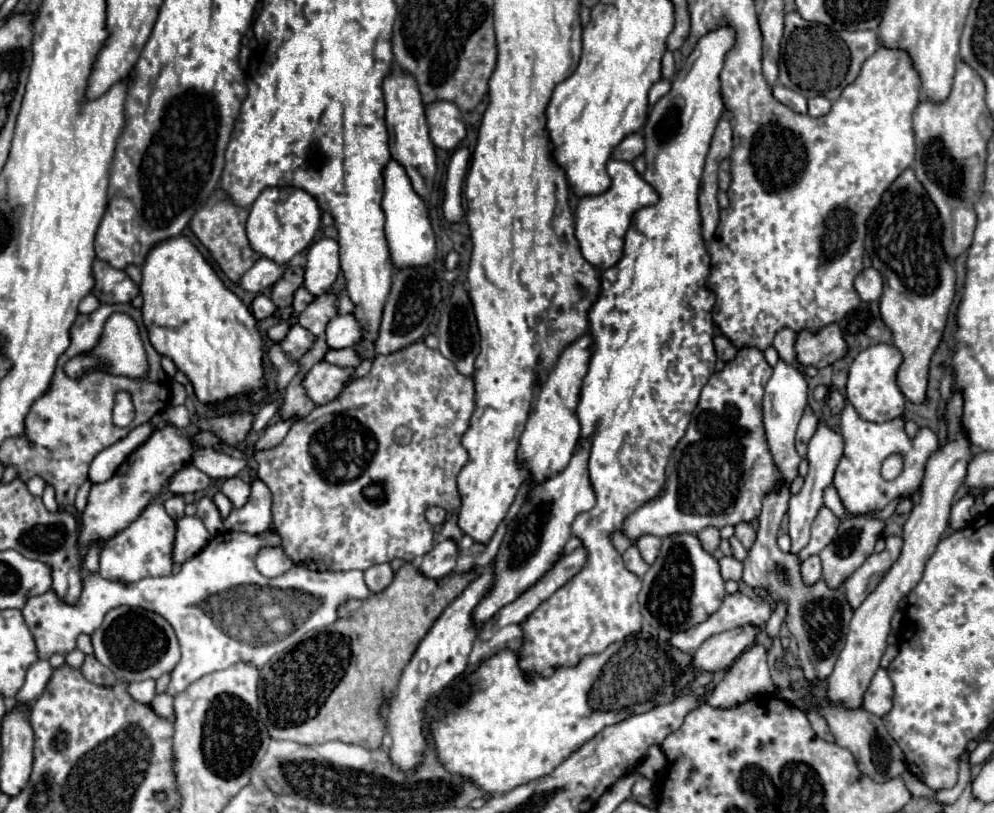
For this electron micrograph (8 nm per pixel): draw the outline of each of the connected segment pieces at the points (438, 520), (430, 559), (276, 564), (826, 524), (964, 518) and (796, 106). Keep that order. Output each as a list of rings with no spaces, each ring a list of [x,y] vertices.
[[[431,506],[431,508],[427,508],[425,518],[427,518],[427,522],[433,524],[433,526],[435,526],[435,524],[443,524],[443,520],[445,520],[445,510],[439,508],[439,506]]]
[[[443,540],[437,546],[431,548],[431,552],[427,552],[423,556],[423,562],[419,566],[419,572],[427,578],[443,578],[447,576],[455,564],[457,564],[457,544],[453,540]]]
[[[267,548],[267,552],[259,552],[255,562],[257,562],[259,572],[267,578],[279,576],[293,566],[293,562],[285,556],[285,552],[281,548]]]
[[[821,508],[821,512],[817,514],[817,518],[813,520],[813,526],[811,526],[811,540],[807,544],[807,548],[803,548],[803,552],[799,552],[799,562],[807,560],[809,556],[813,554],[819,554],[835,536],[837,532],[837,526],[839,526],[839,518],[829,510],[829,508]]]
[[[963,496],[957,500],[957,504],[953,504],[953,510],[951,510],[951,520],[949,520],[949,526],[953,530],[961,530],[965,528],[967,524],[971,524],[973,516],[971,516],[971,506],[973,506],[973,496]]]
[[[773,86],[773,96],[775,96],[781,104],[789,106],[791,110],[795,110],[795,112],[799,112],[799,114],[807,114],[807,98],[805,98],[803,94],[799,94],[799,92],[795,92],[795,90],[789,90],[789,88],[785,88],[785,86]]]

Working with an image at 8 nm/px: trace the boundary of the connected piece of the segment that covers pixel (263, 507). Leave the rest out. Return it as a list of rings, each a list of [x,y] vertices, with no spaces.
[[[255,480],[251,486],[249,502],[243,508],[233,508],[225,518],[225,530],[241,530],[249,534],[263,534],[271,526],[271,492]]]

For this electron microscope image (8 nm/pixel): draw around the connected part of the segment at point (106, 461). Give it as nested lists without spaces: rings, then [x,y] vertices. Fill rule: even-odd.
[[[145,422],[137,428],[133,428],[123,440],[115,442],[111,448],[105,448],[103,452],[99,452],[95,456],[95,460],[91,462],[91,468],[89,468],[89,480],[93,484],[99,484],[99,482],[105,482],[109,480],[115,470],[119,468],[119,464],[135,450],[139,448],[147,436],[151,436],[151,432],[155,430],[155,426],[151,422]]]

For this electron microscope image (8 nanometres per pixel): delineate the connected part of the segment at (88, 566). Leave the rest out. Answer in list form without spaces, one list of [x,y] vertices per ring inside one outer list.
[[[91,544],[87,556],[85,556],[85,570],[97,572],[99,570],[99,544]]]

